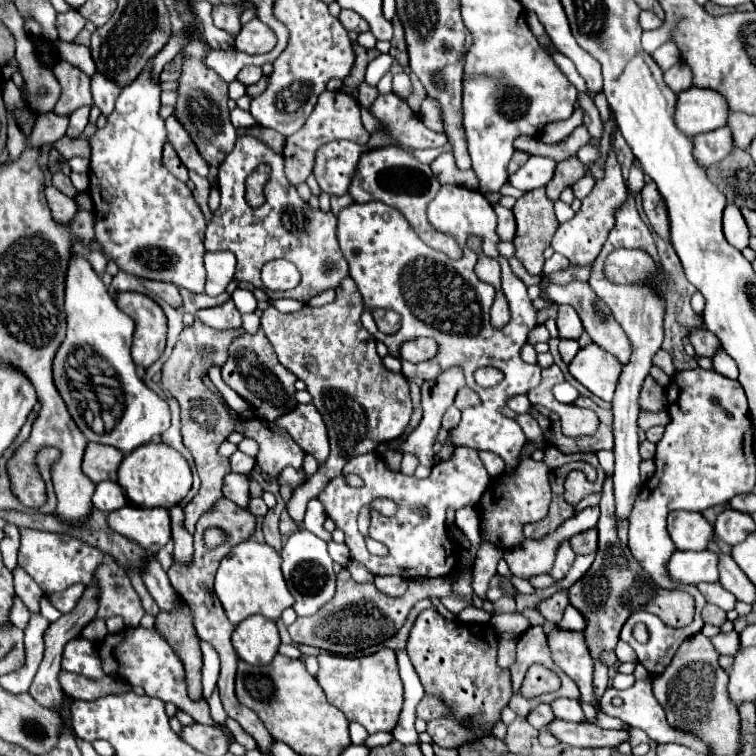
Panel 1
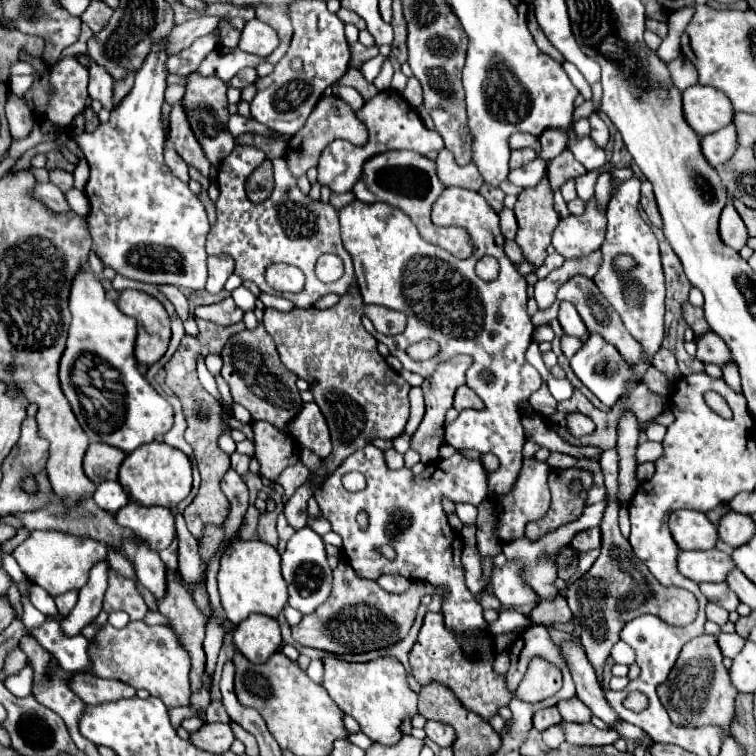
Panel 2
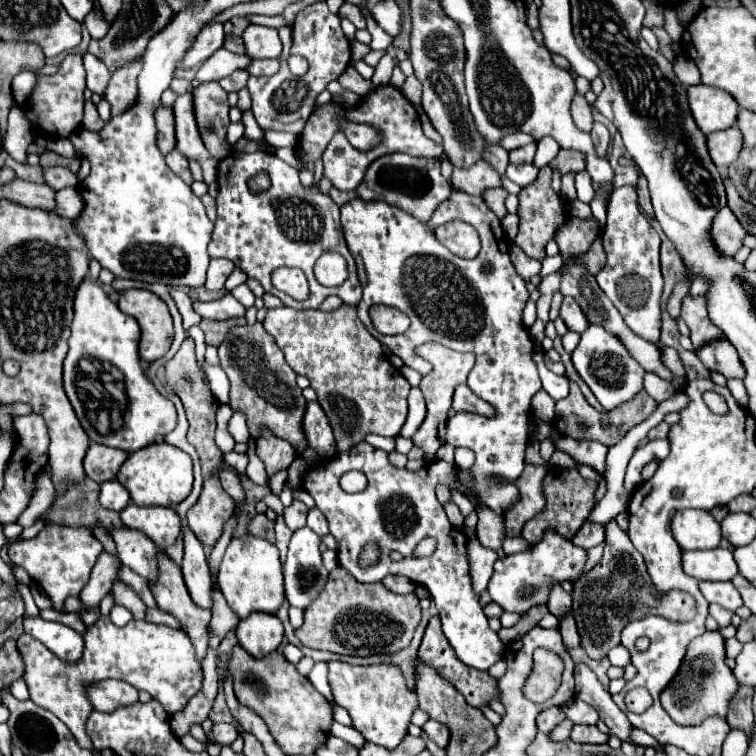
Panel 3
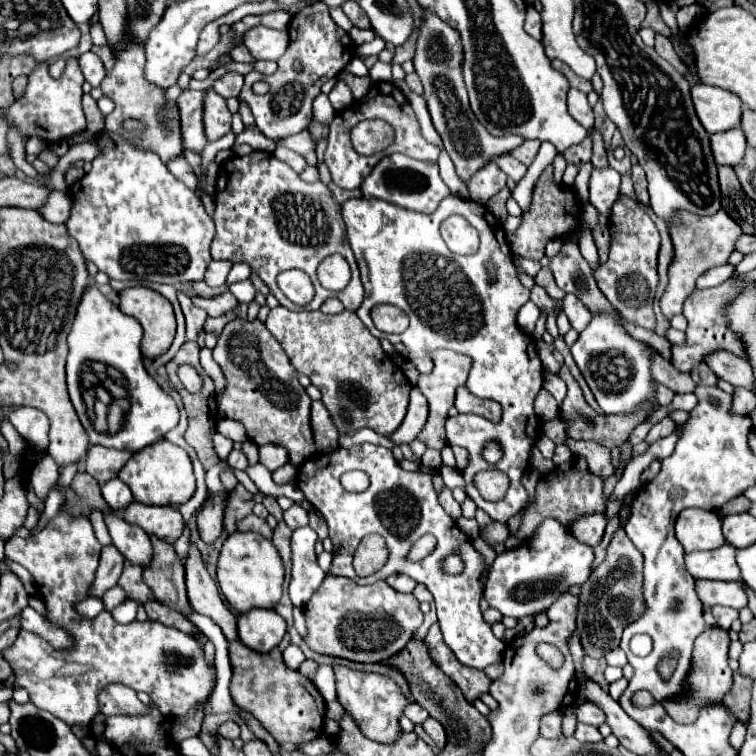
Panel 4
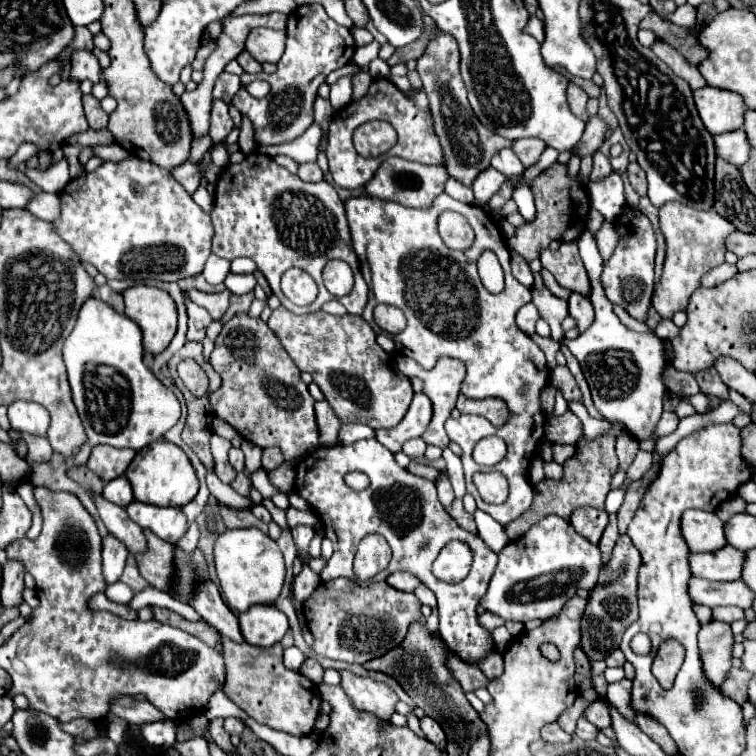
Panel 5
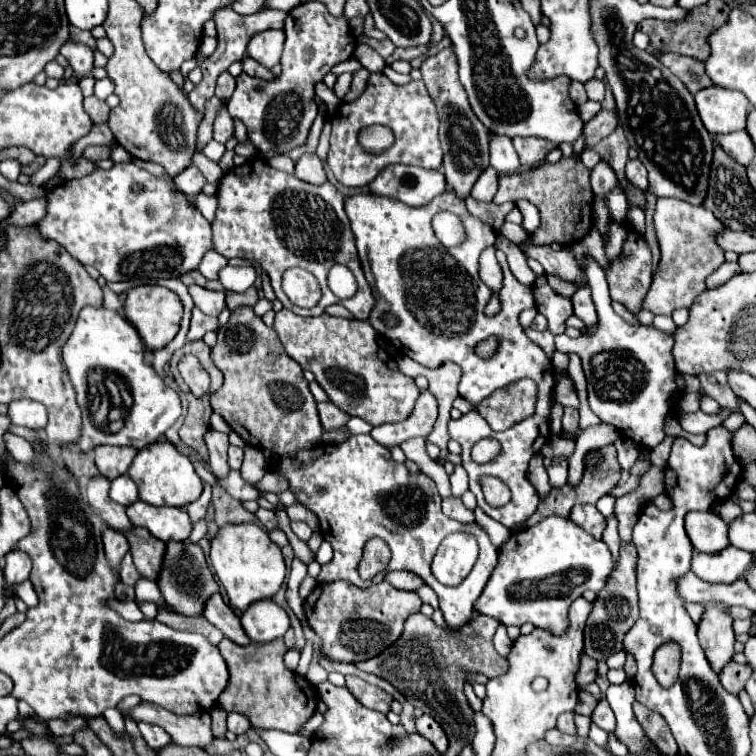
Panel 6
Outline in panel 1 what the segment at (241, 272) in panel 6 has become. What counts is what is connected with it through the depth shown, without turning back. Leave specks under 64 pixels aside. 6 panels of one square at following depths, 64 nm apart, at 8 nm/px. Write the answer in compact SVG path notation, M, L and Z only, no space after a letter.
M236 288L234 294L232 294L232 300L238 308L240 314L246 314L246 312L254 312L256 310L256 298L250 290L244 290L244 288Z

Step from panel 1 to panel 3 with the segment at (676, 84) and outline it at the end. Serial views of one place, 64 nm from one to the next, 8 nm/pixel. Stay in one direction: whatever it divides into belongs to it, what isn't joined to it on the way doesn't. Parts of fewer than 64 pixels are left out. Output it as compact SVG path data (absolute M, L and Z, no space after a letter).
M676 56L676 60L674 60L674 74L684 86L700 84L700 72L698 72L696 64L692 62L692 58L688 58L688 56Z

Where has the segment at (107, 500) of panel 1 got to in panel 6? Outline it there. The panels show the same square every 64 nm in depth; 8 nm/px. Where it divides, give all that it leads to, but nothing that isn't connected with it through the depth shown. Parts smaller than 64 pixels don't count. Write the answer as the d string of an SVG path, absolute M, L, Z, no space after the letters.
M128 474L116 478L110 482L110 498L122 506L130 506L138 500L138 488L132 482L132 478Z

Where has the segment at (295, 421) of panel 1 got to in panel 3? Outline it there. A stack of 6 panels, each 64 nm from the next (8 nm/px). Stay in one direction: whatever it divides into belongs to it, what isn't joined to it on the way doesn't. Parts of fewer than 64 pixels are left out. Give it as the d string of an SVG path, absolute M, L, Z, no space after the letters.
M308 402L306 414L302 420L302 430L308 440L308 446L316 450L320 458L332 458L334 456L334 436L332 428L328 424L328 418L324 416L324 410L318 402Z

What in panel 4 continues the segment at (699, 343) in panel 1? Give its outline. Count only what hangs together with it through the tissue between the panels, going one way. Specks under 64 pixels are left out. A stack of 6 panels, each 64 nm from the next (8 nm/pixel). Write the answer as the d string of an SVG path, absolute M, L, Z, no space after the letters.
M716 350L708 356L704 356L704 362L708 368L722 380L730 382L732 386L744 386L752 384L752 368L748 368L748 362L730 350Z

